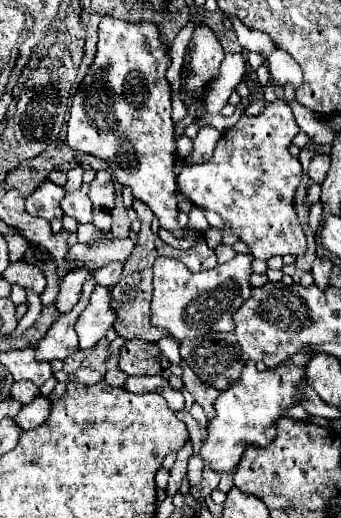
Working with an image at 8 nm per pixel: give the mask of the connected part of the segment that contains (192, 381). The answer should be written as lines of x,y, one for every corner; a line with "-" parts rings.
182,362
182,368
184,368
184,376
182,376
182,380
184,380
184,386
186,386
186,390
194,396
194,400
204,408
204,414
206,414
206,418
208,420
212,420
214,418
214,402
216,402
216,398
218,398
218,390
214,390
214,388
210,388
210,386
206,386
204,382
200,382
200,378
190,370
190,368
186,368
186,364

